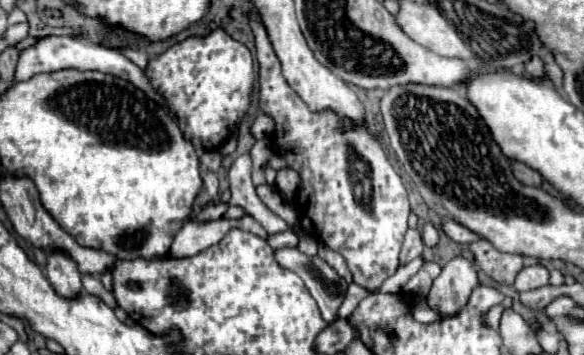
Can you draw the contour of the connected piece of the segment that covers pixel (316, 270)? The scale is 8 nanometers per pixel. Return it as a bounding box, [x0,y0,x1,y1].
[275,249,347,323]

